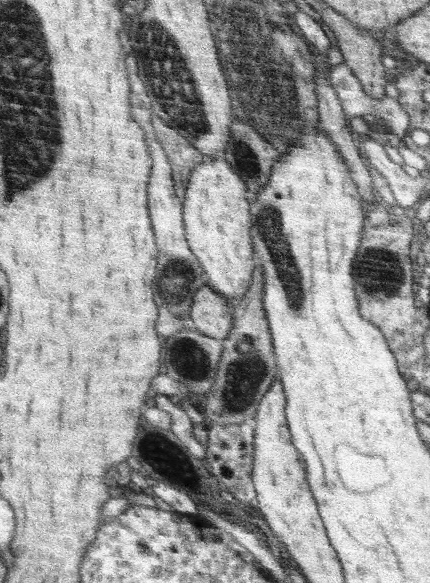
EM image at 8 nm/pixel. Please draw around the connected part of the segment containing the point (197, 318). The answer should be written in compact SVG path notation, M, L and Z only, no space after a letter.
M208 285L200 287L193 296L189 318L195 331L222 342L233 329L228 300L216 291L212 292Z

